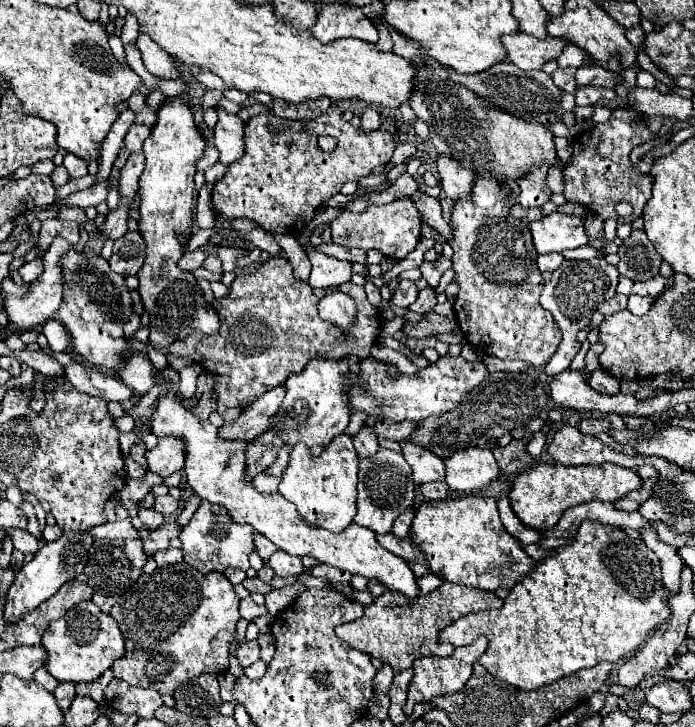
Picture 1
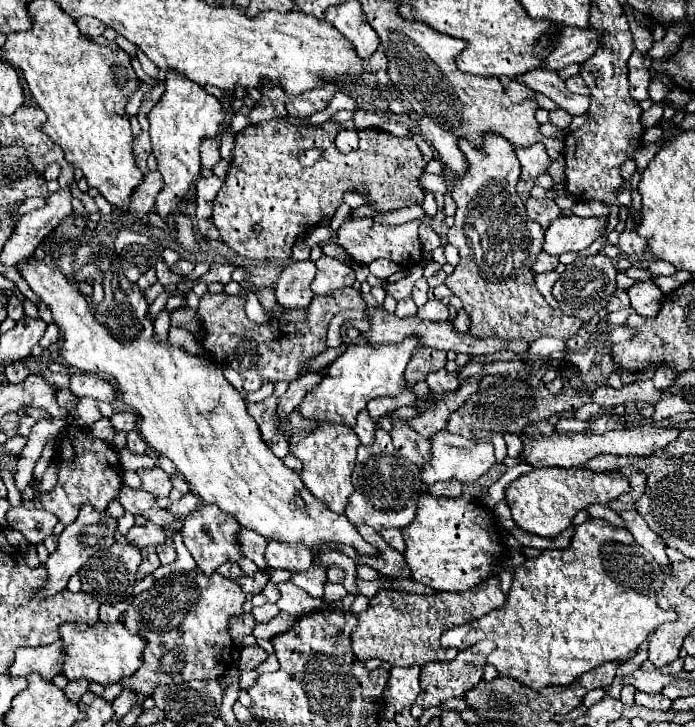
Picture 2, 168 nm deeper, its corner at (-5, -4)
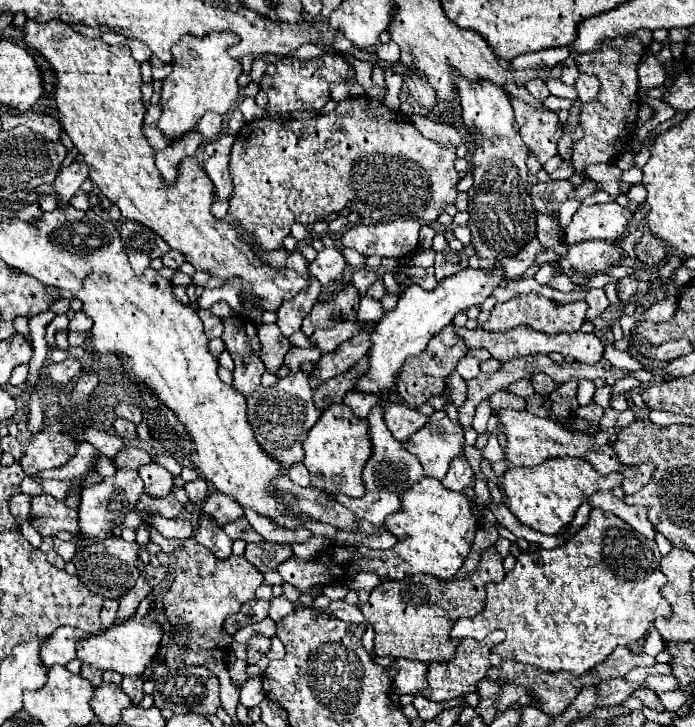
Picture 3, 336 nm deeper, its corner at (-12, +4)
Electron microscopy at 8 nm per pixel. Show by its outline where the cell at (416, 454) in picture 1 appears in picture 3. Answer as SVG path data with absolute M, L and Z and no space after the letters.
M396 402L396 404L388 404L384 408L384 422L386 422L388 430L392 432L392 436L398 442L404 442L428 422L428 416L420 414L418 410L408 408L402 402Z

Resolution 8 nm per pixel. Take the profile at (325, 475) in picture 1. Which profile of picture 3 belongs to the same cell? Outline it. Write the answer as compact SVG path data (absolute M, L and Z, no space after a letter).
M332 404L324 410L320 420L310 430L308 438L304 440L304 466L310 472L312 486L318 490L326 490L332 494L348 494L348 496L362 496L364 494L364 480L362 470L372 454L372 442L368 438L368 420L356 418L346 404Z

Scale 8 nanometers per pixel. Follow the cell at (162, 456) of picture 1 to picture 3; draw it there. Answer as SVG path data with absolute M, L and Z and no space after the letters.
M146 464L138 468L140 478L144 480L144 494L152 498L164 498L172 492L172 474L160 464Z

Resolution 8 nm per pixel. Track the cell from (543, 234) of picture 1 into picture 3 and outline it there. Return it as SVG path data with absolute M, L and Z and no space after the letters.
M606 202L606 204L594 204L594 206L582 206L574 214L570 226L566 228L566 242L576 244L584 240L604 240L604 242L616 242L630 218L634 214L620 206L618 202Z

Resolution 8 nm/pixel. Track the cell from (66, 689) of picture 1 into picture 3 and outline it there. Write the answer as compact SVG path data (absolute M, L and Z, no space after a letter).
M82 664L82 672L80 672L80 674L82 674L86 680L90 680L94 688L98 688L98 686L102 684L102 672L100 672L98 668L94 668L94 666Z

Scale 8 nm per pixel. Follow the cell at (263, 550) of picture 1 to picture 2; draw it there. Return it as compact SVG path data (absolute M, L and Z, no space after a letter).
M241 528L237 540L239 540L239 544L241 544L243 554L245 554L251 562L255 562L259 568L265 568L265 546L267 546L267 540L261 538L261 534L249 532L249 530L245 530L245 528Z

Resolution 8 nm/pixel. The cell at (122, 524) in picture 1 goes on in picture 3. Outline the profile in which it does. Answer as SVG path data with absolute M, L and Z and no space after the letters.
M154 518L152 520L152 526L156 530L160 530L162 536L166 538L178 538L178 540L186 540L186 538L192 538L194 536L194 526L188 522L188 520L166 520L166 518Z

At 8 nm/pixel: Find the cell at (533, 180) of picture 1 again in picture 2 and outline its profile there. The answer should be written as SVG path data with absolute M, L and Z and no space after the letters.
M535 144L535 146L529 146L529 148L515 148L517 152L517 158L521 162L521 180L535 180L539 178L541 174L547 172L549 164L551 164L551 158L547 156L543 144Z

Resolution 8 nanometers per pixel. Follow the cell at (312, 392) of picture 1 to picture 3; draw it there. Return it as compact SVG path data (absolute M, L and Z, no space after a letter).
M466 268L440 280L436 290L430 292L422 290L420 286L408 286L400 296L398 306L392 312L386 312L378 322L372 334L372 348L368 352L370 370L356 382L356 390L382 394L384 390L392 388L396 384L396 374L408 356L420 354L428 340L448 326L458 312L466 312L470 306L480 306L504 278L504 268Z

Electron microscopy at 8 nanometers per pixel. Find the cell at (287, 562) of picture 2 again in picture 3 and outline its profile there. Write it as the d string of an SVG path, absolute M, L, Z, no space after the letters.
M244 510L246 520L250 522L250 526L266 540L266 542L276 542L276 544L294 544L294 542L306 542L312 532L304 526L300 526L300 530L284 530L280 526L272 526L272 522L268 522L268 518L260 518L260 514L256 514L254 510Z

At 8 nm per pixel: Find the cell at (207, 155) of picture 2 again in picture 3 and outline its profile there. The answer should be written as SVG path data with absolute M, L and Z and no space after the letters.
M210 110L208 114L204 114L204 118L200 118L198 130L200 130L200 134L202 134L204 138L208 138L208 140L220 136L220 132L222 132L222 116Z

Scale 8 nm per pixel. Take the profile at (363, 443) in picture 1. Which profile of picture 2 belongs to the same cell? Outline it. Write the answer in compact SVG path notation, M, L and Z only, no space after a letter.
M363 410L363 412L357 416L357 424L355 424L355 428L353 428L353 430L355 430L355 434L359 436L361 444L369 446L369 444L373 444L375 428L377 428L377 422L373 422L373 420L371 420L371 416Z

